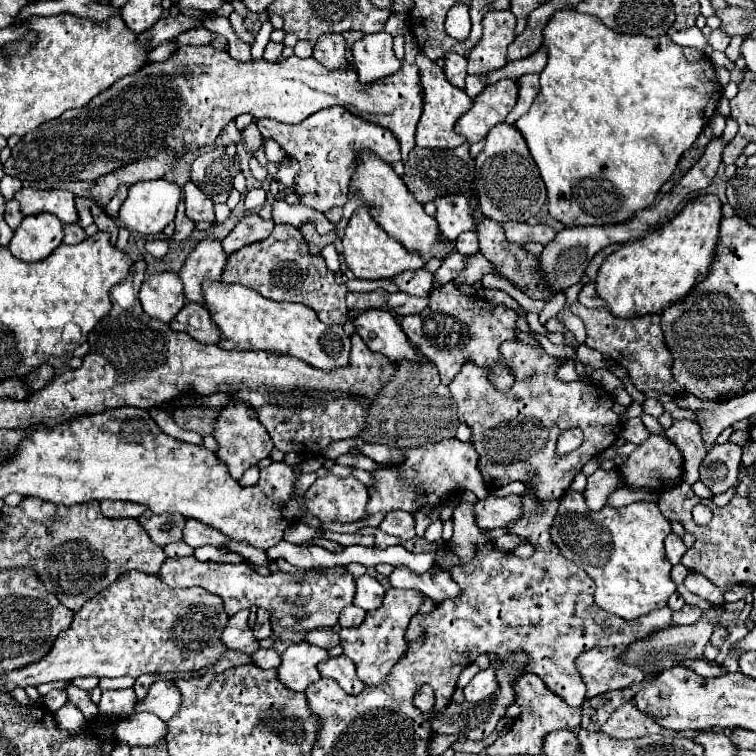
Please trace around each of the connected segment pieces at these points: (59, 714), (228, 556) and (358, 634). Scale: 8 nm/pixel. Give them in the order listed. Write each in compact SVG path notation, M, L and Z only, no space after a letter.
M65 702L57 712L55 712L55 720L59 724L59 728L65 728L69 732L81 732L81 728L85 726L85 716L81 714L81 710L73 704L73 702Z
M213 546L197 548L197 550L193 552L193 556L199 558L199 560L211 560L211 562L221 563L238 564L244 561L244 558L240 554L221 552L219 548L213 548Z
M389 588L385 592L383 606L377 610L371 610L365 618L365 622L357 628L343 628L339 632L341 648L343 654L349 656L355 666L357 666L357 676L365 686L379 686L393 664L405 654L407 642L403 638L411 616L419 610L419 604L423 602L423 594L415 590L399 590L399 588Z

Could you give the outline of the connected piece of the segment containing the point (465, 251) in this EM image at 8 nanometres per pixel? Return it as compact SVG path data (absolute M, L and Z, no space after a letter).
M463 232L457 242L455 242L455 250L463 256L473 256L479 252L479 246L477 246L477 234L475 232Z

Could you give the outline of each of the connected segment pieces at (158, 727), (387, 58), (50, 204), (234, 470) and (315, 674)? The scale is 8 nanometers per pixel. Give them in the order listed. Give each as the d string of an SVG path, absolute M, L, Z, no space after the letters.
M149 712L135 714L113 726L115 736L121 744L127 746L153 746L165 740L165 722Z
M387 32L363 36L351 46L351 52L355 60L353 66L363 84L395 74L401 68L401 62L393 54L393 36Z
M23 188L15 194L15 200L21 202L23 216L51 212L63 224L75 224L79 220L75 210L75 196L67 190L33 190Z
M243 404L221 410L219 420L215 422L215 434L213 436L219 442L219 454L217 456L223 464L227 464L229 476L233 476L235 480L239 480L247 468L255 466L259 460L267 458L269 452L273 450L273 442L265 430L265 426L259 422L257 412L253 408L243 406Z
M301 642L301 644L291 644L283 654L281 654L281 664L277 668L277 678L285 688L303 692L311 682L319 680L319 670L317 664L321 660L329 658L327 650Z

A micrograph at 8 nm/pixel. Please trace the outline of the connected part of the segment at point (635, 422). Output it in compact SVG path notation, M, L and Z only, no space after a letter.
M639 417L627 420L623 424L623 428L621 431L621 436L626 441L637 445L644 442L649 437L649 435L649 431L644 426Z

